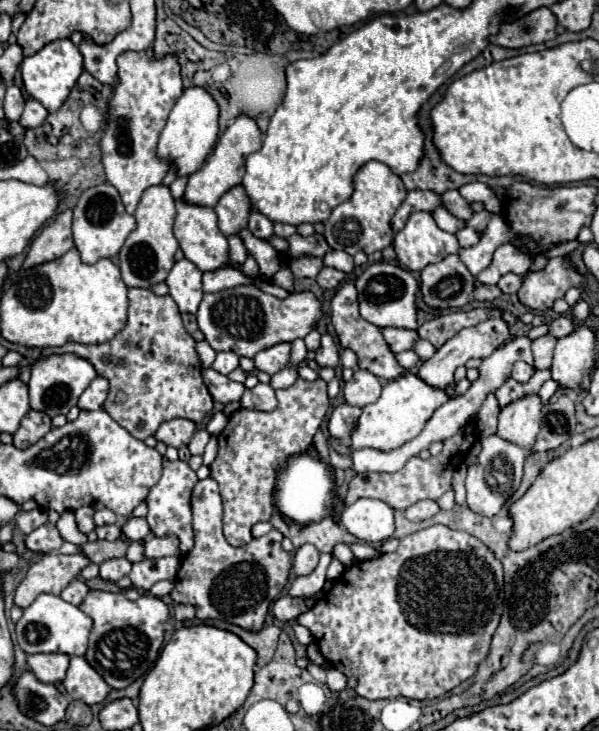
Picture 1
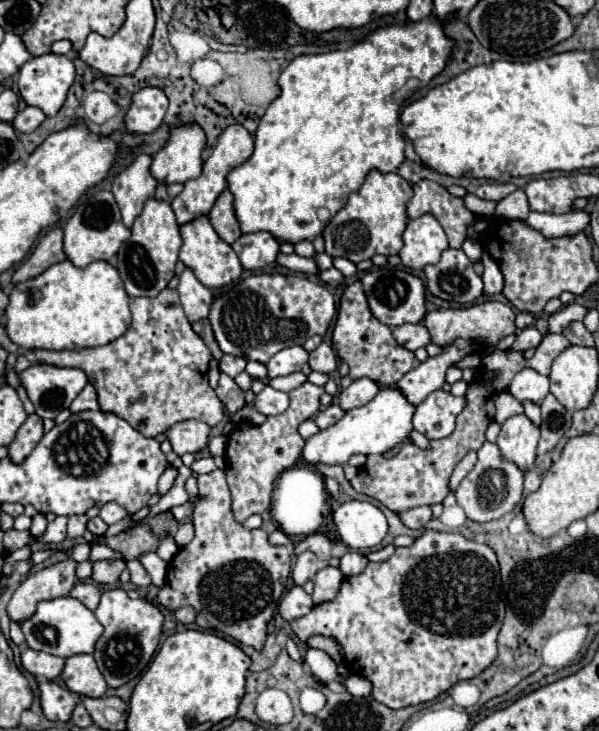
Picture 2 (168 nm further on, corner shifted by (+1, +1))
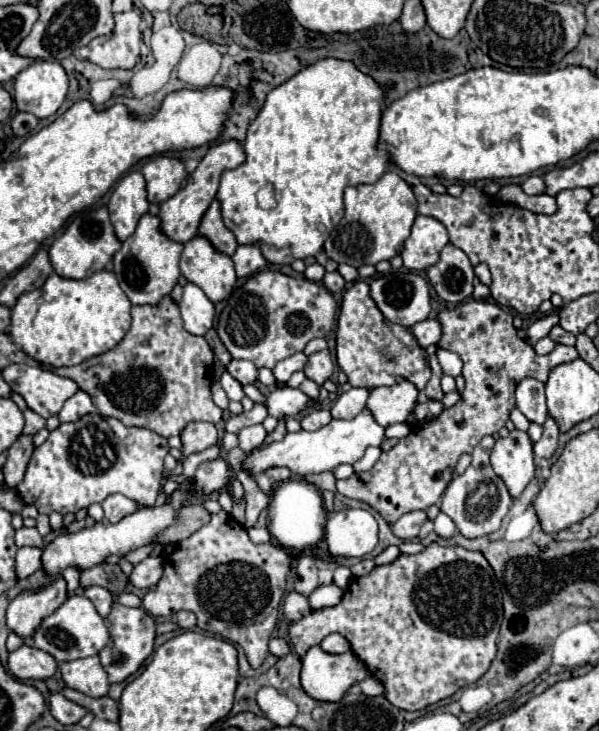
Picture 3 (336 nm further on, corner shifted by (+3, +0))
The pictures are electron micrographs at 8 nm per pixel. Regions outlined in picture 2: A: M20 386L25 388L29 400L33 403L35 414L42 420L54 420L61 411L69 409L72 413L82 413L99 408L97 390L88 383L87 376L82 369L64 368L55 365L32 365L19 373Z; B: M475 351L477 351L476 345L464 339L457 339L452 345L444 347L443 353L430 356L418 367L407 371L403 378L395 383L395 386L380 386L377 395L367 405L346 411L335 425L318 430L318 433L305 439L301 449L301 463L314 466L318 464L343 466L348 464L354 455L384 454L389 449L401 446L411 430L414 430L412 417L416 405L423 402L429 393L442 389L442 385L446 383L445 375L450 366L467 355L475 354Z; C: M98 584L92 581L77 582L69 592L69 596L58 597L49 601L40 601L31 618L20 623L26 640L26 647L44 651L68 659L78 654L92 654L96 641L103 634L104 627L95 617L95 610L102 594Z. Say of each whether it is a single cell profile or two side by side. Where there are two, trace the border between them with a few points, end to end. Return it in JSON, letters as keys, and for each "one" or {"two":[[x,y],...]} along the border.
{"A":{"two":[[87,382],[72,399],[68,408]]},"B":{"two":[[393,386],[404,396],[415,406]]},"C":{"two":[[69,596],[78,598],[93,612]]}}

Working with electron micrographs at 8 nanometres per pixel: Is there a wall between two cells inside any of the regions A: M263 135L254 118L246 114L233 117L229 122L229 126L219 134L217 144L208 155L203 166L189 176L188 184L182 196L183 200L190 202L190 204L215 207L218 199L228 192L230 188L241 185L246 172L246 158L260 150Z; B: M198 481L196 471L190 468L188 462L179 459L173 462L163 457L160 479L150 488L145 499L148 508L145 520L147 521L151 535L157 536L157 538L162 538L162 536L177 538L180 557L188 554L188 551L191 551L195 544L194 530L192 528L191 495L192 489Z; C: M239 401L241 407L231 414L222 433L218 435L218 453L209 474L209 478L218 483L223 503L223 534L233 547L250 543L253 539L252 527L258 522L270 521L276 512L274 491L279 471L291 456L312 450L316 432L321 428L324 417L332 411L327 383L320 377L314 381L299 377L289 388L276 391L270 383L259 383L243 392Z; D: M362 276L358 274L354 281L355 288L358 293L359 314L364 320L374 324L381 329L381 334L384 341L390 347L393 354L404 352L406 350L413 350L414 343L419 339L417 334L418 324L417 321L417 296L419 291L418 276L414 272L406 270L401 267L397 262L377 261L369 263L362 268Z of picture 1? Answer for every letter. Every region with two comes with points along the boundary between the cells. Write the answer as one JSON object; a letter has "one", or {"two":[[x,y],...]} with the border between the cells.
{"A":"one","B":"one","C":{"two":[[275,391],[277,403],[274,409],[264,411],[241,407]]},"D":{"two":[[381,329],[386,326],[414,327],[416,329]]}}

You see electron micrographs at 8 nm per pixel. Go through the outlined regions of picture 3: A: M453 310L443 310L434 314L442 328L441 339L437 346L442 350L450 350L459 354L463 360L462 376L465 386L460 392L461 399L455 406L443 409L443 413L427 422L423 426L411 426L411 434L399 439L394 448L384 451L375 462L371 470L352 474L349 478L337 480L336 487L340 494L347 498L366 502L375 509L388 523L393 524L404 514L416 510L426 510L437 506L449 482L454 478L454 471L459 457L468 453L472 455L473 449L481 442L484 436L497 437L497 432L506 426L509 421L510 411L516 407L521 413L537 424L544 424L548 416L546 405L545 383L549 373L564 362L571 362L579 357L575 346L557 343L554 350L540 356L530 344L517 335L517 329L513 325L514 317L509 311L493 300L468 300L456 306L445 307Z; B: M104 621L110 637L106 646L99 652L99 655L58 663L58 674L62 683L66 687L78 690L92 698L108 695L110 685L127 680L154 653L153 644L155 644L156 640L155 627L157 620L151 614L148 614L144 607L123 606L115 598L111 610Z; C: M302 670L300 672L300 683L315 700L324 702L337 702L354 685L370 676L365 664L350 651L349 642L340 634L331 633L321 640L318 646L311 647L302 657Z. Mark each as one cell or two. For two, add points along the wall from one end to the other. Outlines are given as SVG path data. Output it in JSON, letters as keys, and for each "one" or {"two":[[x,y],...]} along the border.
{"A":{"two":[[544,383],[534,377],[523,377],[516,384],[513,391],[513,401],[516,406]]},"B":{"two":[[98,655],[100,664],[110,684]]},"C":{"two":[[318,644],[328,653],[349,651]]}}

